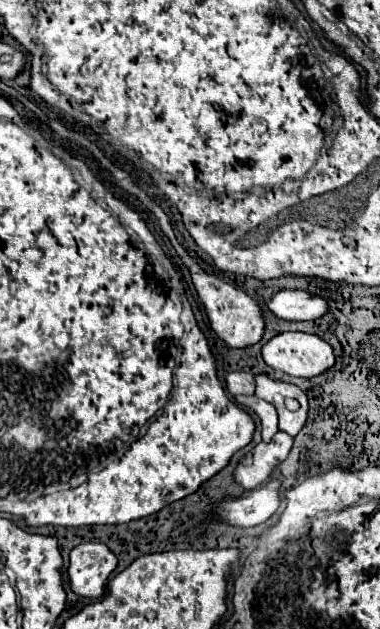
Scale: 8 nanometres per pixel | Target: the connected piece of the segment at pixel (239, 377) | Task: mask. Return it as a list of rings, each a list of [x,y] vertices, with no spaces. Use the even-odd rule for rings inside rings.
[[[245,371],[229,373],[227,375],[227,389],[233,395],[239,395],[239,393],[253,395],[253,391],[255,391],[255,377],[251,373],[245,373]]]

